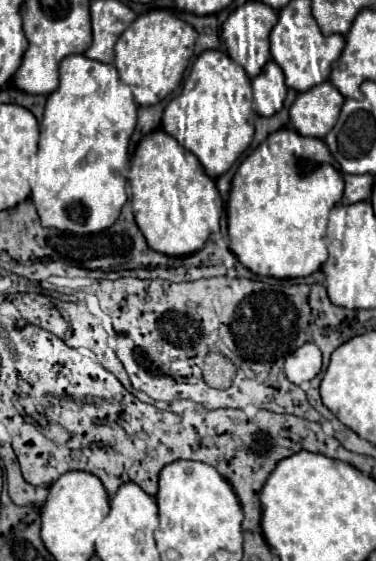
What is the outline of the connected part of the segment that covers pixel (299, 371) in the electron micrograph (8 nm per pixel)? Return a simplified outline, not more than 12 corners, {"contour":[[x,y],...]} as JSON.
{"contour":[[314,343],[298,347],[284,365],[286,377],[300,385],[322,369]]}

